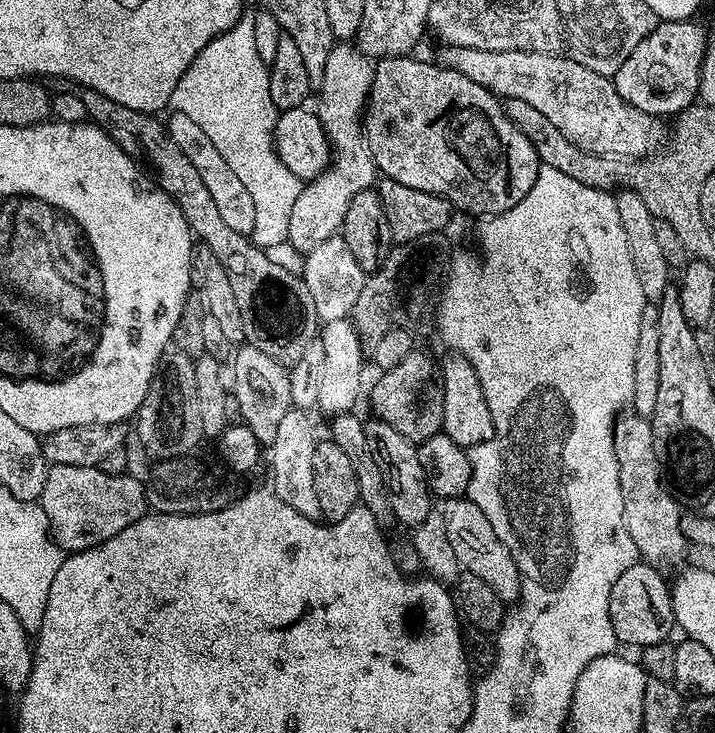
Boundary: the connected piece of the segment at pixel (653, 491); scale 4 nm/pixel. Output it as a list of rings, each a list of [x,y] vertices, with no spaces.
[[[628,410],[617,419],[613,428],[614,454],[618,458],[618,482],[622,490],[622,506],[626,530],[634,538],[637,553],[645,561],[680,560],[690,548],[682,534],[681,505],[669,494],[660,474],[660,463],[654,454],[654,434],[651,423],[643,416]]]

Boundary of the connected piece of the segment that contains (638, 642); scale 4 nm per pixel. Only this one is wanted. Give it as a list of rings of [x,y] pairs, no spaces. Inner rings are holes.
[[[637,562],[630,566],[630,570],[626,570],[626,574],[622,574],[622,578],[618,578],[618,582],[614,582],[614,590],[610,590],[610,622],[612,629],[616,635],[617,641],[621,645],[633,644],[636,650],[643,650],[651,644],[662,644],[669,639],[668,636],[674,632],[676,619],[674,618],[674,606],[672,605],[672,590],[669,581],[664,581],[664,576],[659,572],[659,567],[653,566],[648,562]]]

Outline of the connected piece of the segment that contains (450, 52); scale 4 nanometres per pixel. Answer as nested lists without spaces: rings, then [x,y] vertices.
[[[441,47],[439,63],[445,68],[452,68],[455,72],[461,72],[470,82],[478,82],[478,86],[487,88],[489,92],[501,98],[522,98],[522,102],[530,102],[534,110],[550,118],[562,134],[574,146],[578,146],[587,152],[593,152],[595,156],[605,158],[644,158],[648,152],[660,140],[661,121],[657,117],[646,114],[634,106],[625,102],[615,83],[609,77],[598,74],[586,66],[582,66],[573,60],[566,60],[562,56],[546,54],[545,52],[523,52],[522,50],[478,50],[477,48]]]

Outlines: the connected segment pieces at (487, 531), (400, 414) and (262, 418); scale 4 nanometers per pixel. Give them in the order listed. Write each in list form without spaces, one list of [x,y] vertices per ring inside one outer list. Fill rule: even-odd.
[[[467,498],[444,500],[442,506],[446,537],[449,539],[451,549],[457,554],[461,569],[478,574],[478,578],[482,578],[482,582],[486,582],[486,586],[490,586],[490,590],[494,590],[494,594],[500,597],[501,601],[519,601],[520,571],[510,550],[506,550],[498,534],[494,534],[490,522],[486,522],[486,514],[482,514],[476,503]]]
[[[414,350],[406,354],[398,366],[385,368],[379,373],[376,385],[372,388],[372,413],[375,419],[386,422],[419,445],[426,438],[438,434],[443,426],[443,394],[441,381],[438,379],[438,368],[426,353]]]
[[[247,342],[235,349],[231,368],[236,375],[234,393],[239,405],[242,406],[244,423],[250,430],[254,430],[254,438],[258,438],[261,442],[270,442],[278,431],[282,416],[292,408],[289,369],[283,364],[274,362],[274,358],[270,358],[270,354],[264,353],[263,350],[258,350],[258,346]]]

